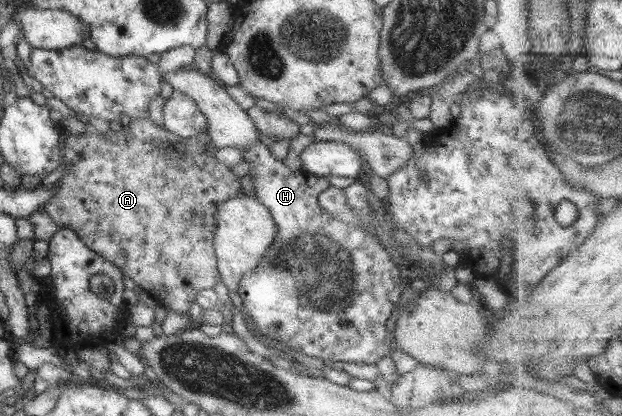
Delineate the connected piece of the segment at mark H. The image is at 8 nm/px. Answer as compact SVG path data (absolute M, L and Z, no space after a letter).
M259 141L240 149L240 154L250 169L247 174L252 177L253 196L271 213L277 230L257 267L246 273L237 287L236 293L245 307L247 319L266 339L325 363L375 364L381 357L389 356L391 325L388 320L399 310L406 293L399 279L398 266L391 262L390 255L371 234L369 217L372 211L367 203L367 189L356 180L342 189L347 206L355 215L351 224L345 224L319 208L318 193L330 186L324 177L292 170L277 161Z

